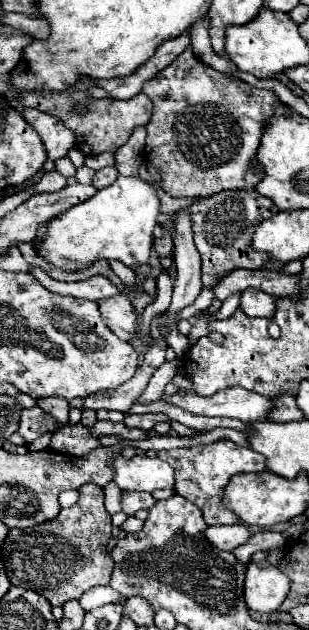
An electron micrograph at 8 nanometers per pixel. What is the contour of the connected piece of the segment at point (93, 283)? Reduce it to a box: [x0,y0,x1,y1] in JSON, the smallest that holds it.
[28,266,119,302]

